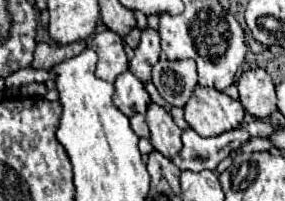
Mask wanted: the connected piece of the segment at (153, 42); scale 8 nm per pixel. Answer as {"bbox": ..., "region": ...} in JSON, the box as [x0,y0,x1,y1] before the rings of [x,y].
{"bbox":[129,28,161,84],"region":[[[145,28],[141,32],[141,42],[139,46],[135,48],[135,56],[133,60],[129,62],[129,70],[143,82],[143,84],[149,84],[151,82],[151,68],[153,64],[159,60],[159,52],[161,52],[161,46],[159,46],[159,34],[151,28]]]}

